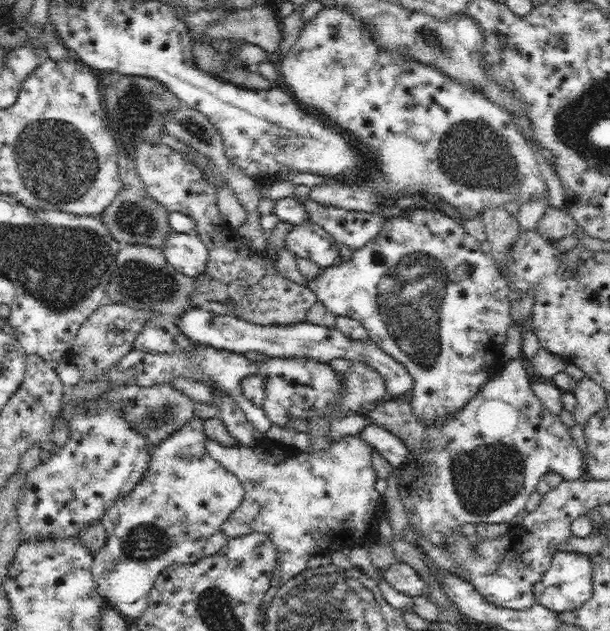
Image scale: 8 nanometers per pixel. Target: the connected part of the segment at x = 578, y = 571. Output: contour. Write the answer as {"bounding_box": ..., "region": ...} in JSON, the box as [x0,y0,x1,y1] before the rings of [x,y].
{"bounding_box":[540,551,593,613],"region":[[[557,551],[544,571],[540,604],[558,613],[580,608],[592,596],[593,570],[588,555]]]}

